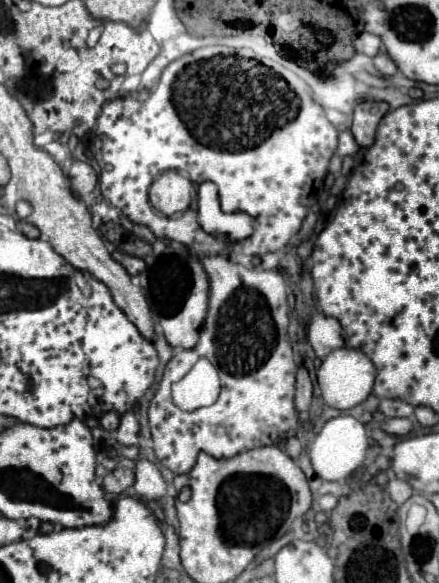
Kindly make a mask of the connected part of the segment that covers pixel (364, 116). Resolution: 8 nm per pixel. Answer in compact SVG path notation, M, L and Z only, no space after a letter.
M363 102L355 108L351 132L361 148L369 148L375 142L377 126L381 118L387 114L389 106L385 102Z

